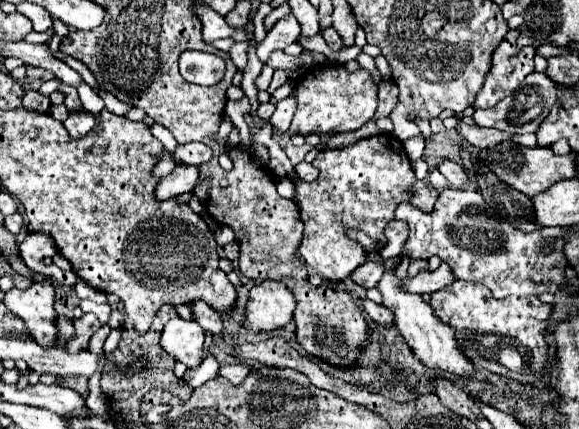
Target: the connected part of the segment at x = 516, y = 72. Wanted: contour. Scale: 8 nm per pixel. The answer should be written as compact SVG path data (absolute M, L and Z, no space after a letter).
M513 29L505 35L501 45L495 51L495 67L491 67L489 75L485 77L485 87L477 93L473 109L489 109L497 105L503 97L511 95L523 79L533 73L533 57L535 49L525 47L519 51L517 47L519 31Z

